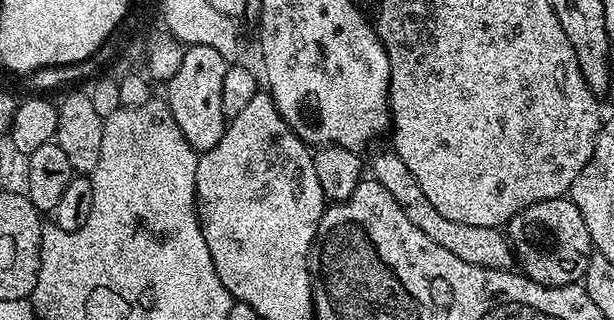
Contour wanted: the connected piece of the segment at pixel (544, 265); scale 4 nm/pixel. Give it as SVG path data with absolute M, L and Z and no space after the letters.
M570 197L546 199L529 205L506 224L505 234L515 252L518 270L534 283L546 287L579 283L593 254L585 217L581 217L581 209L577 209Z

